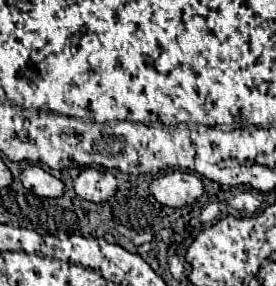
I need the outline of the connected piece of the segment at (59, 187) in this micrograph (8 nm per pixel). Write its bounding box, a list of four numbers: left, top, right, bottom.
[21,164,63,198]

